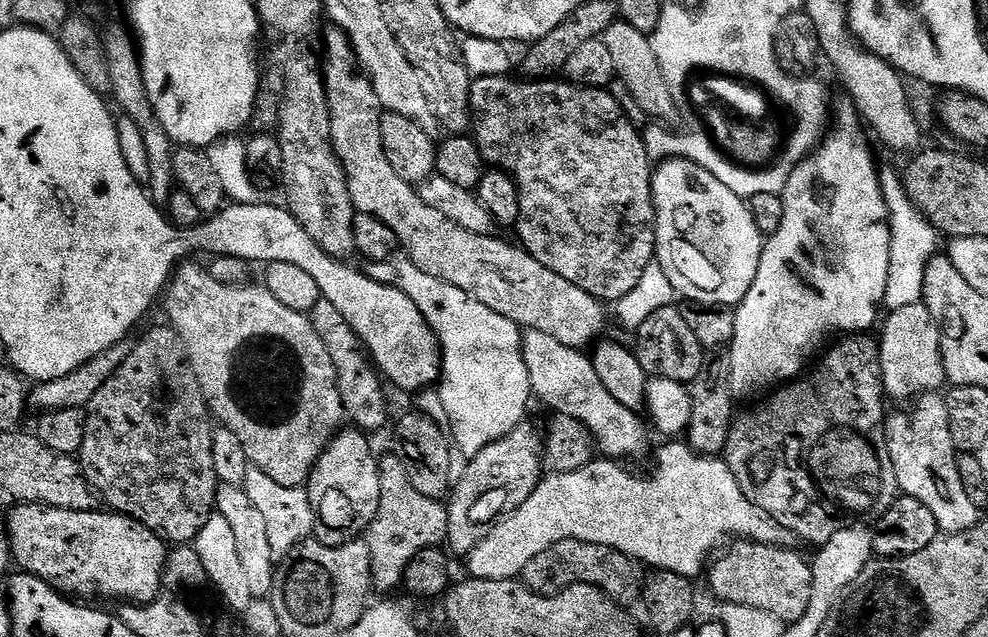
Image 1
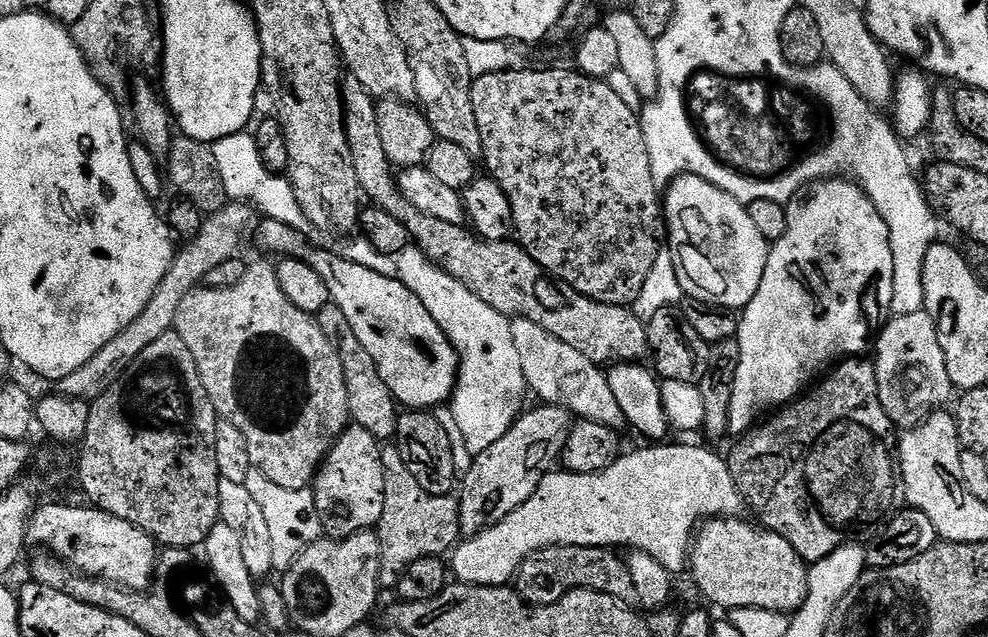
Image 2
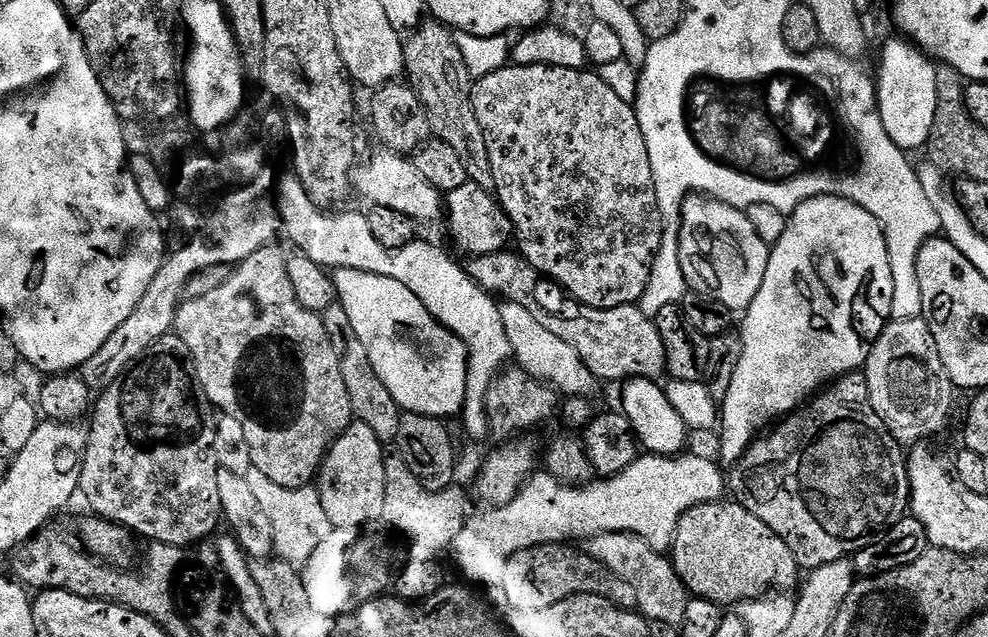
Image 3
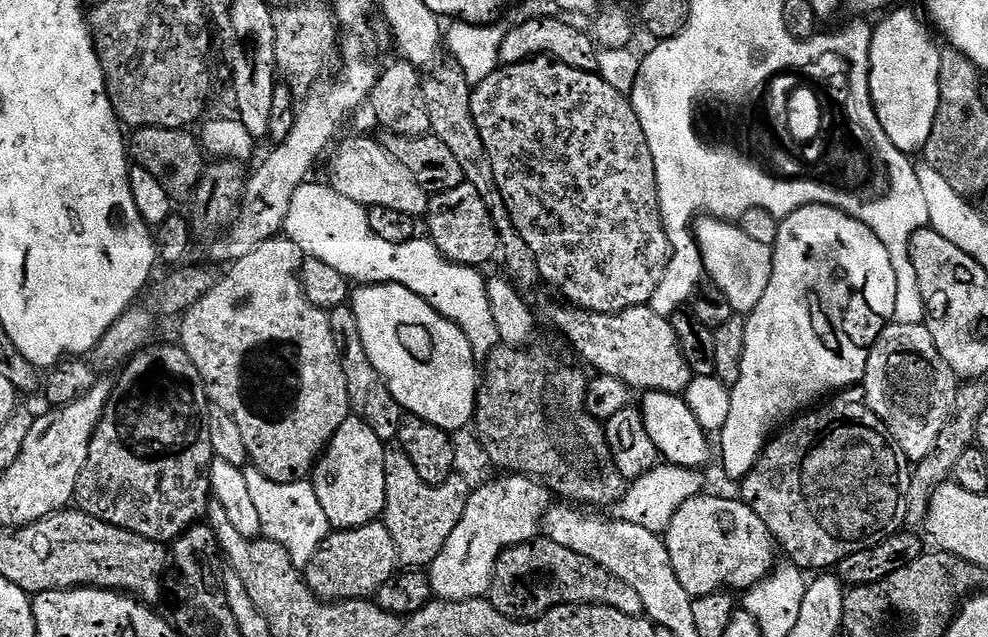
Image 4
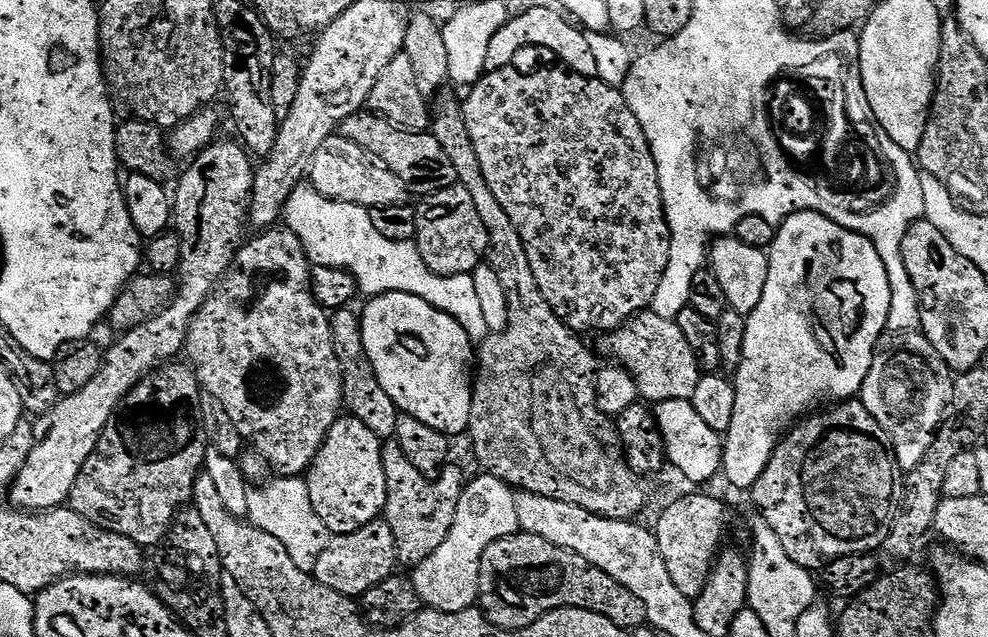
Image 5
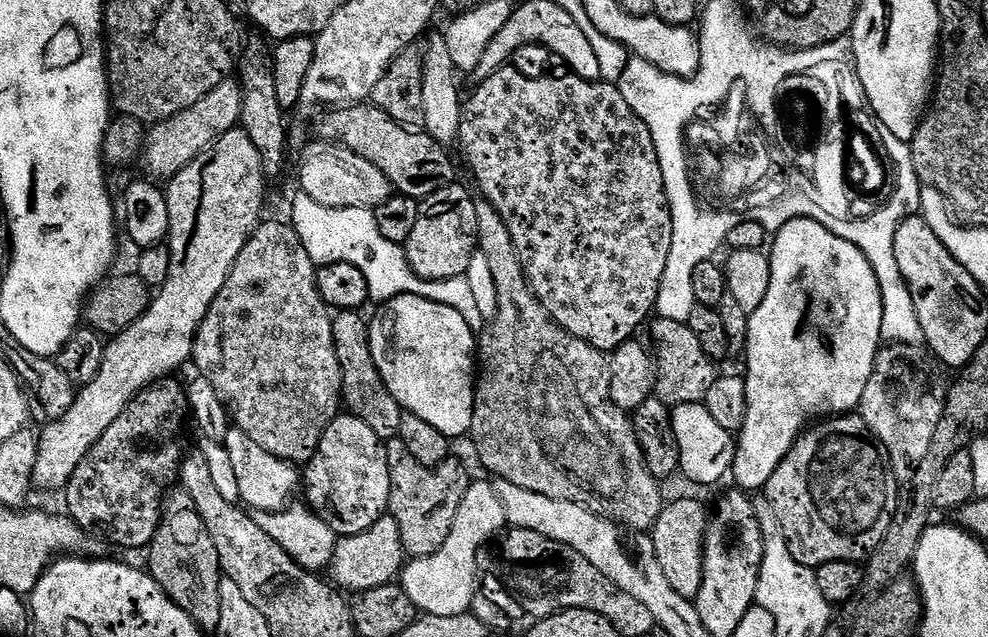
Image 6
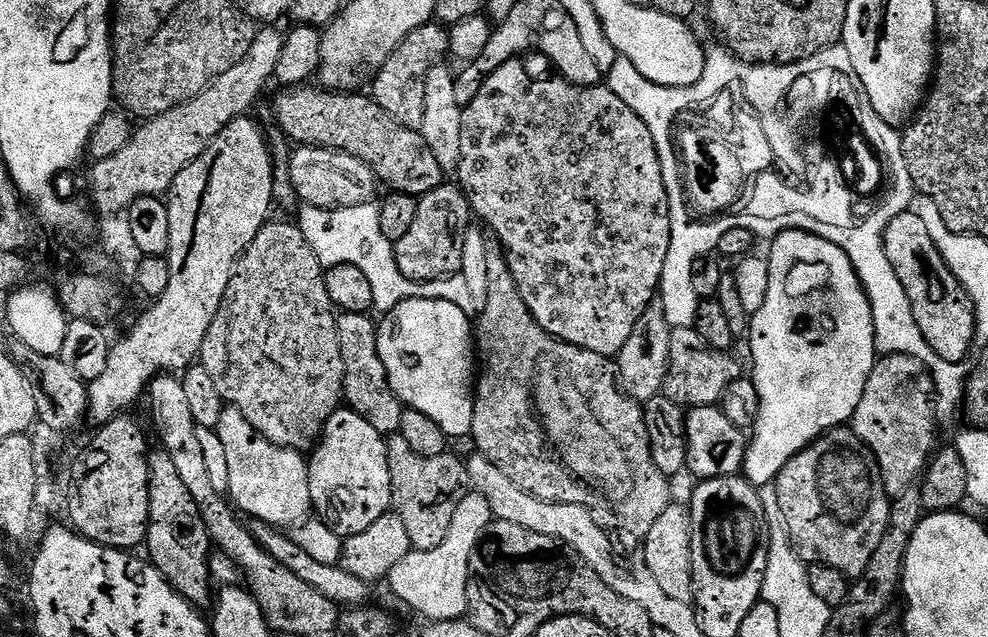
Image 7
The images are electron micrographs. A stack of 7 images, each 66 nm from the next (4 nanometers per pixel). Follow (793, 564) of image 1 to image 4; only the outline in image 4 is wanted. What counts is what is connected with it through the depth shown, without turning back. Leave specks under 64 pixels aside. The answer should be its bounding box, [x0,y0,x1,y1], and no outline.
[662,495,778,598]

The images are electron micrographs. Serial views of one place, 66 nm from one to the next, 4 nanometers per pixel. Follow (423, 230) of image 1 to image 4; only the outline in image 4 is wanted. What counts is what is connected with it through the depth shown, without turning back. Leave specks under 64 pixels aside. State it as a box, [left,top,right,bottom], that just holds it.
[552,304,693,394]

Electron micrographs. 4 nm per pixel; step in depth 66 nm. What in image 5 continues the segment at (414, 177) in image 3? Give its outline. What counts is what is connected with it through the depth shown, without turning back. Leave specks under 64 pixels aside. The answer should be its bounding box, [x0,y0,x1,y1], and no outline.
[310,134,406,210]

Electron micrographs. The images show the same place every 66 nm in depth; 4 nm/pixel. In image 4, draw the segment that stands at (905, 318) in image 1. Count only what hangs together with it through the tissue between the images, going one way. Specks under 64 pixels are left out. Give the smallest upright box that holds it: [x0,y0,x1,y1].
[862,322,958,462]

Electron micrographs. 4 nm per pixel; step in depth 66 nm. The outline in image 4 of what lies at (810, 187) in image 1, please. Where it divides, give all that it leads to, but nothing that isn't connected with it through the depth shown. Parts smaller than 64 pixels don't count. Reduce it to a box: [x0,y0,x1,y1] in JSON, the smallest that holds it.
[718,204,898,482]

